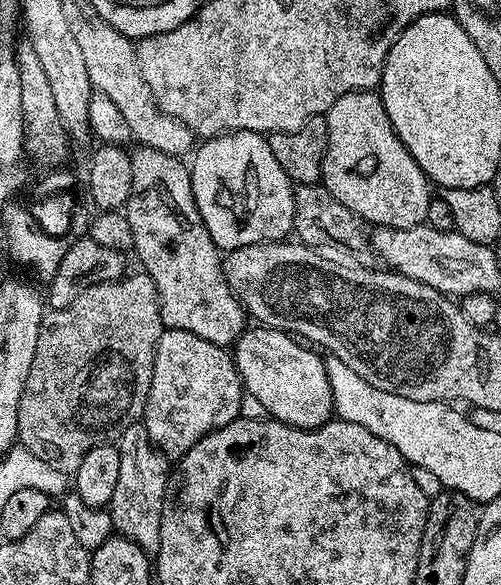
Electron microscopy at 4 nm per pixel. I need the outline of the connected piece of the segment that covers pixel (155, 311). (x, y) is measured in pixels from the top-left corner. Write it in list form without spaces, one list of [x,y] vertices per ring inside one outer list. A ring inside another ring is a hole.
[[[130,272],[117,281],[99,283],[95,287],[83,291],[83,295],[79,295],[79,299],[75,299],[75,303],[62,309],[49,309],[41,318],[41,330],[39,331],[39,343],[35,347],[35,359],[31,359],[31,371],[27,375],[27,383],[23,387],[23,395],[19,399],[17,435],[24,448],[39,455],[39,459],[51,463],[51,467],[59,467],[59,471],[64,473],[70,475],[76,473],[79,463],[83,463],[83,455],[87,455],[87,451],[91,451],[91,447],[116,442],[124,429],[136,425],[142,420],[145,412],[147,395],[151,391],[151,375],[155,367],[157,344],[161,338],[163,326],[161,324],[161,304],[157,298],[155,283],[149,273],[136,272]]]

